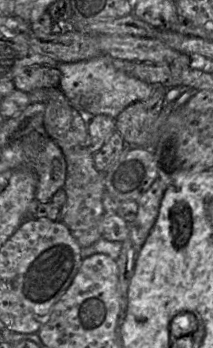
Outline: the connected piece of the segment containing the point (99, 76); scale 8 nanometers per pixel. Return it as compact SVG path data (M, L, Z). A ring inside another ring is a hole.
M101 54L90 60L73 63L60 62L56 66L60 72L58 87L86 123L98 114L108 115L116 120L127 106L147 100L153 94L155 85L143 82L118 70L114 66L113 60L114 58L111 56Z

